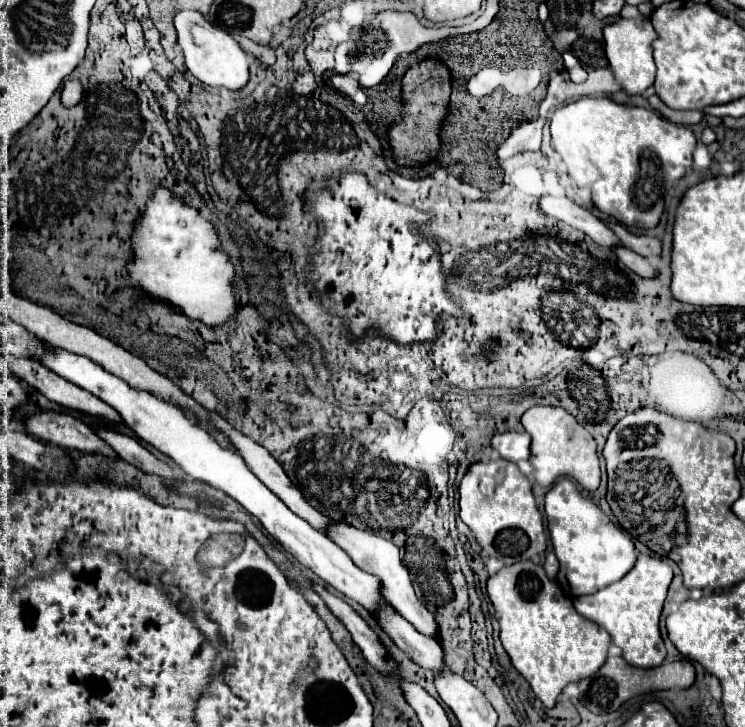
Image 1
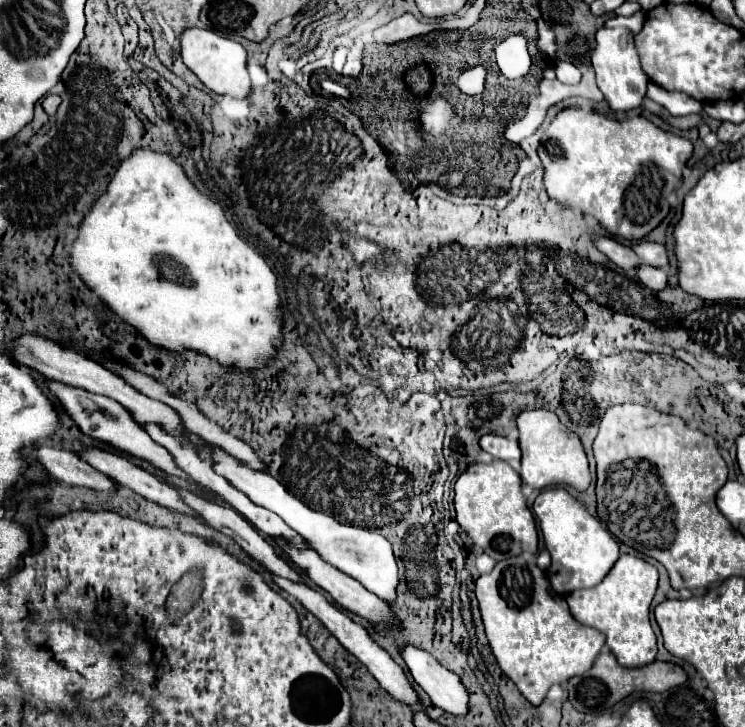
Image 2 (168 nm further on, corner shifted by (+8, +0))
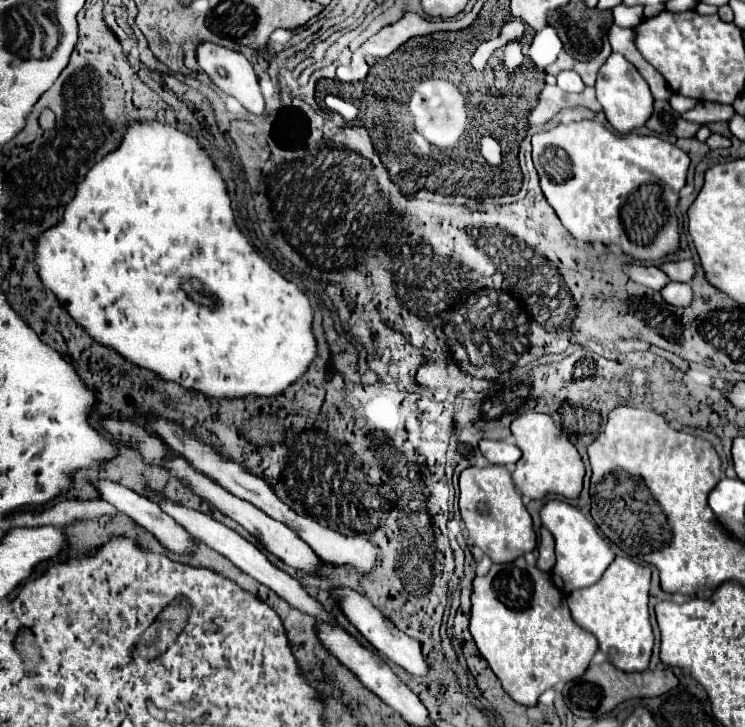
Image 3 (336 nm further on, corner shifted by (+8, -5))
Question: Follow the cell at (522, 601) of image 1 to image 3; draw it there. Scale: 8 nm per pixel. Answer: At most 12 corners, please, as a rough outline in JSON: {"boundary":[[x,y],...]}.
{"boundary":[[523,557],[473,579],[469,629],[513,701],[583,675],[597,639]]}

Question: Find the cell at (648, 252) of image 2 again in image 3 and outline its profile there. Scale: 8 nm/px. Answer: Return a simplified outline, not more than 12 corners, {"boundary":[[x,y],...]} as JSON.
{"boundary":[[693,261],[663,263],[671,281],[689,283],[695,275]]}

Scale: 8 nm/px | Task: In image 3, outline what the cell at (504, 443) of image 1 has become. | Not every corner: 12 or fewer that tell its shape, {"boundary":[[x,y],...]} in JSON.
{"boundary":[[481,439],[479,449],[493,465],[517,463],[521,451],[505,441]]}

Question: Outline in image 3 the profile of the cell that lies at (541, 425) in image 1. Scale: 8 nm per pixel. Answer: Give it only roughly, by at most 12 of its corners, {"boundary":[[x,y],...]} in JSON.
{"boundary":[[519,415],[519,493],[579,497],[583,461],[549,415]]}

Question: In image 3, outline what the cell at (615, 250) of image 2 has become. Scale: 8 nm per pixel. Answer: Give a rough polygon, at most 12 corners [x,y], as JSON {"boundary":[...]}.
{"boundary":[[631,265],[629,277],[653,291],[671,279],[655,265]]}

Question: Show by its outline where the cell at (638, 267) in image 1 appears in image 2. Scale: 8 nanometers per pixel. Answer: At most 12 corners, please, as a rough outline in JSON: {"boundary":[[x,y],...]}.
{"boundary":[[647,264],[637,266],[637,278],[651,290],[667,284],[661,268]]}

